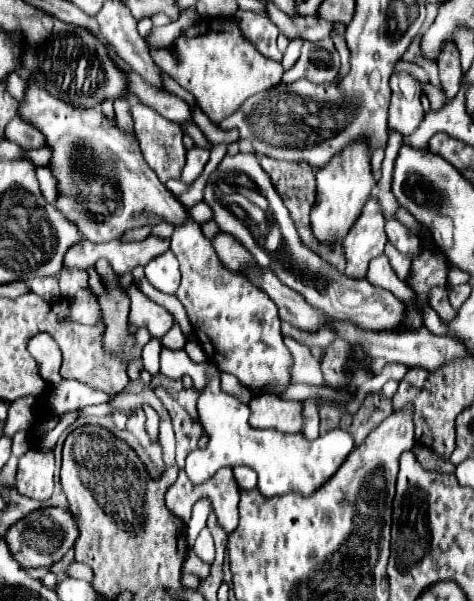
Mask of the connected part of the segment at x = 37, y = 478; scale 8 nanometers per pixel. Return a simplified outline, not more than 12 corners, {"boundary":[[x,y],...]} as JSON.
{"boundary":[[30,450],[18,460],[16,490],[46,500],[54,454]]}

